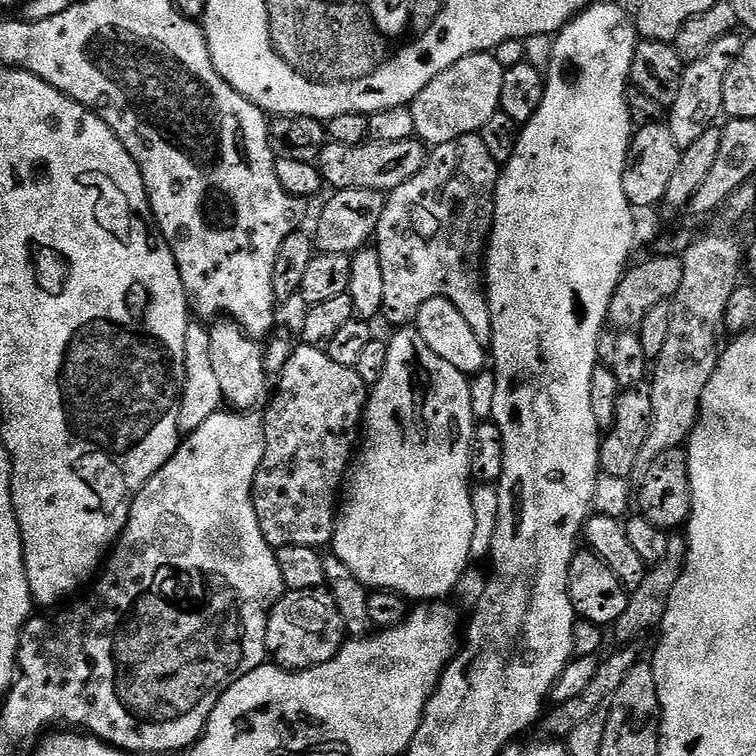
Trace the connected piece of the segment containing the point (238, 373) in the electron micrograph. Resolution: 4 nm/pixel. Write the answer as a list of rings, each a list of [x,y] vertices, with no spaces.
[[[216,322],[208,328],[210,355],[214,371],[222,386],[224,404],[237,412],[255,413],[263,409],[270,399],[270,373],[266,363],[266,348],[259,340],[252,339],[231,322]]]

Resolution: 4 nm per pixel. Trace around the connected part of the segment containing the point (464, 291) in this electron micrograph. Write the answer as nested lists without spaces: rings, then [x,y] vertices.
[[[479,134],[463,136],[454,142],[435,145],[427,153],[424,169],[418,174],[414,174],[414,178],[410,178],[410,182],[402,182],[402,186],[398,186],[393,192],[387,193],[384,209],[382,210],[382,218],[376,227],[374,247],[382,262],[382,306],[384,307],[382,316],[383,319],[386,318],[390,323],[396,324],[392,326],[411,325],[416,319],[418,310],[422,310],[422,306],[426,302],[430,302],[434,298],[444,298],[452,302],[454,306],[458,306],[458,311],[462,313],[462,318],[466,318],[466,323],[470,326],[470,330],[474,330],[474,338],[478,338],[481,346],[486,350],[491,349],[492,319],[490,318],[490,306],[488,305],[488,294],[486,291],[486,249],[488,247],[488,237],[492,234],[492,223],[496,213],[496,183],[500,180],[501,171],[501,165],[496,164],[494,158],[490,158],[489,152],[486,151],[486,142],[482,142]]]

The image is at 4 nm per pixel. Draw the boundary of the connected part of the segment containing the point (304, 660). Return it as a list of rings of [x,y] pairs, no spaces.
[[[324,588],[285,591],[268,616],[266,646],[271,663],[277,668],[286,668],[289,672],[316,668],[337,656],[345,642],[344,619],[338,614],[331,592]]]

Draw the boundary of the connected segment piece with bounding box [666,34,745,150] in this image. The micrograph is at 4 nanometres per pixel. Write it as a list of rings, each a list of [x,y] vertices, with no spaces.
[[[733,34],[726,38],[718,38],[718,42],[714,42],[714,46],[710,46],[710,50],[702,58],[691,61],[684,69],[684,77],[680,83],[678,90],[678,98],[670,105],[669,116],[666,116],[666,123],[670,134],[674,134],[674,142],[678,142],[678,146],[683,150],[694,146],[694,142],[698,142],[698,138],[702,138],[702,134],[706,134],[706,130],[713,127],[717,123],[716,119],[721,119],[724,107],[722,106],[722,86],[726,82],[726,74],[730,70],[732,60],[738,58],[738,54],[742,54],[742,46],[745,37],[740,34]]]

